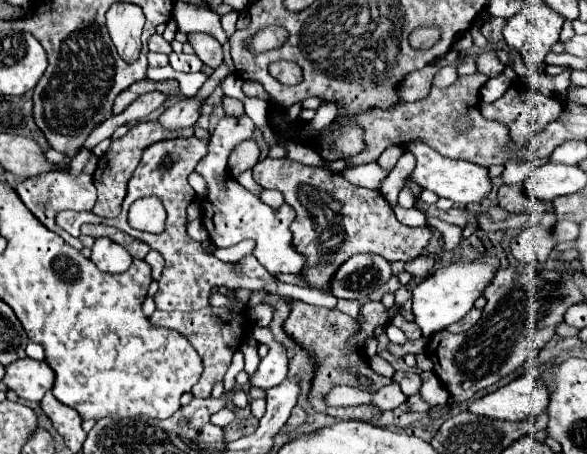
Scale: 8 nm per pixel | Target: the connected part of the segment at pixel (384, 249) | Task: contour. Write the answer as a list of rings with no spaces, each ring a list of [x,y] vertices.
[[[266,157],[254,165],[254,181],[264,189],[282,191],[286,203],[296,211],[290,231],[294,251],[306,257],[300,277],[308,287],[322,293],[330,293],[334,273],[352,255],[378,253],[388,261],[406,261],[418,257],[432,237],[430,227],[402,225],[380,191],[356,187],[320,167]]]

